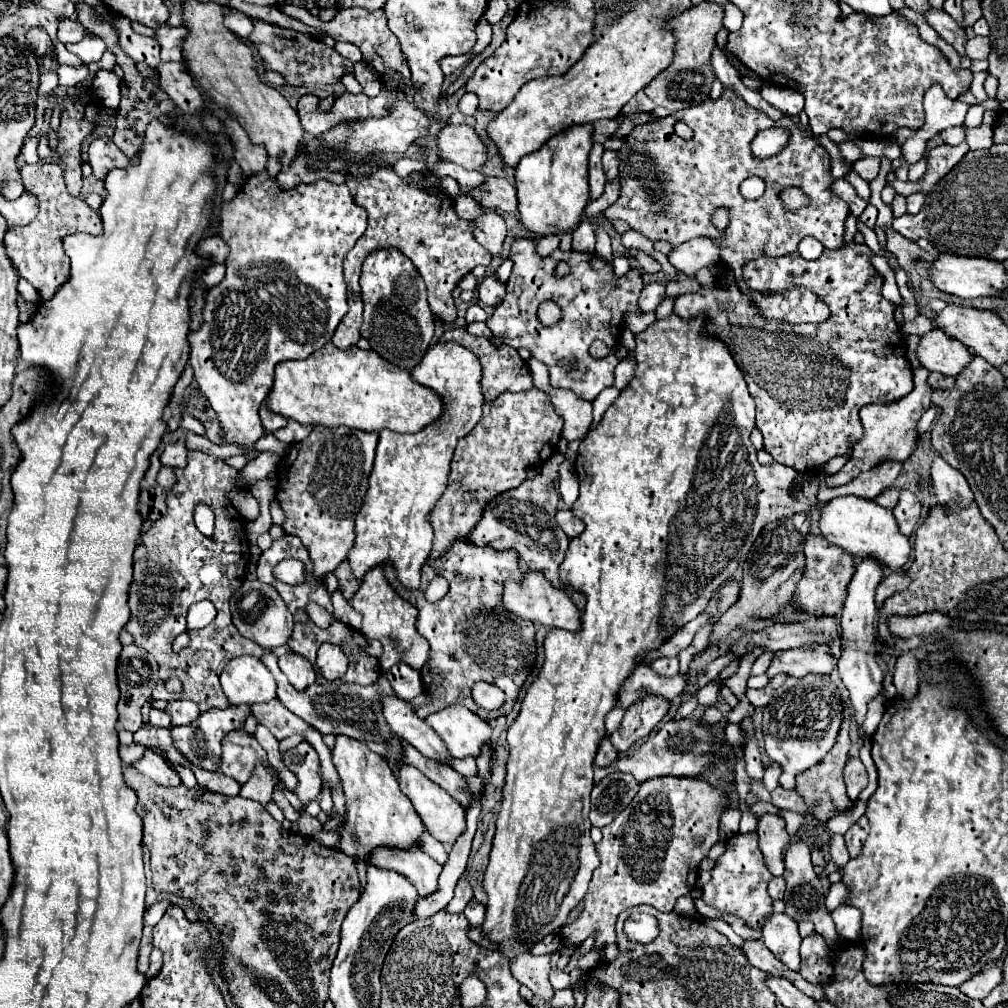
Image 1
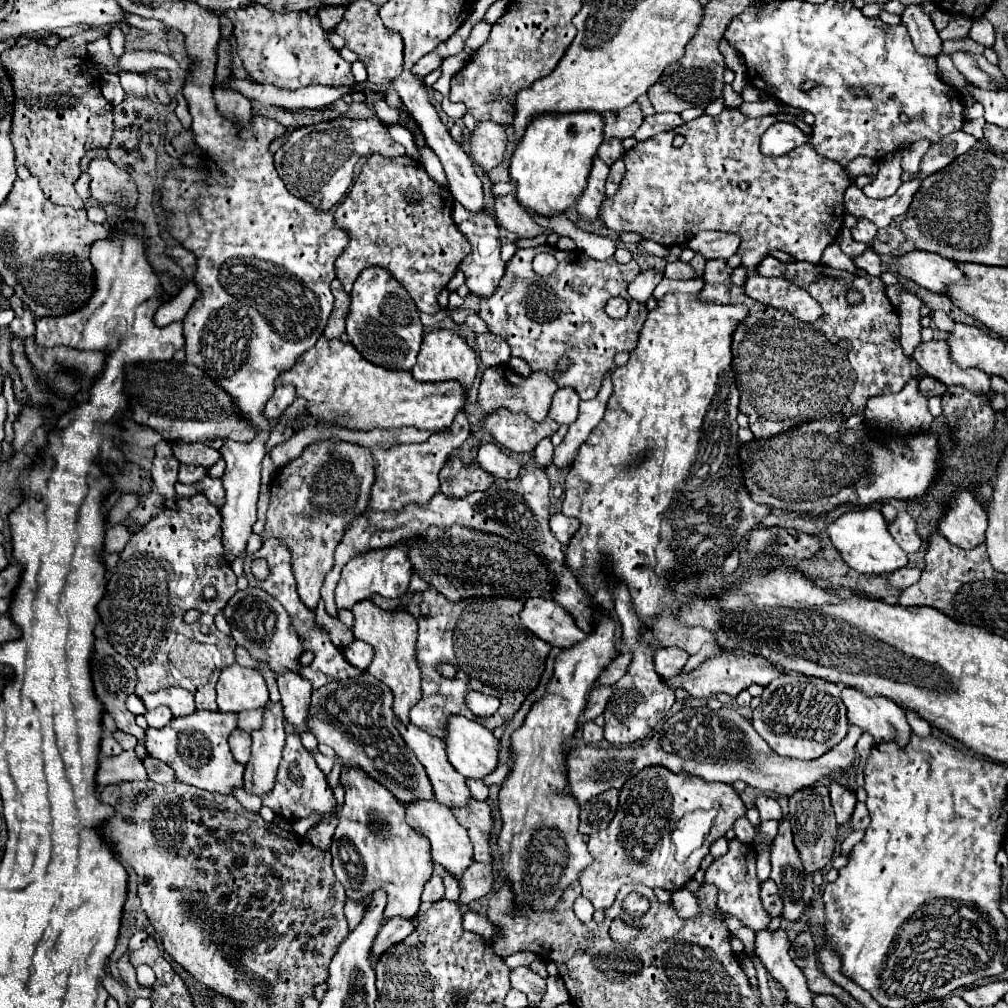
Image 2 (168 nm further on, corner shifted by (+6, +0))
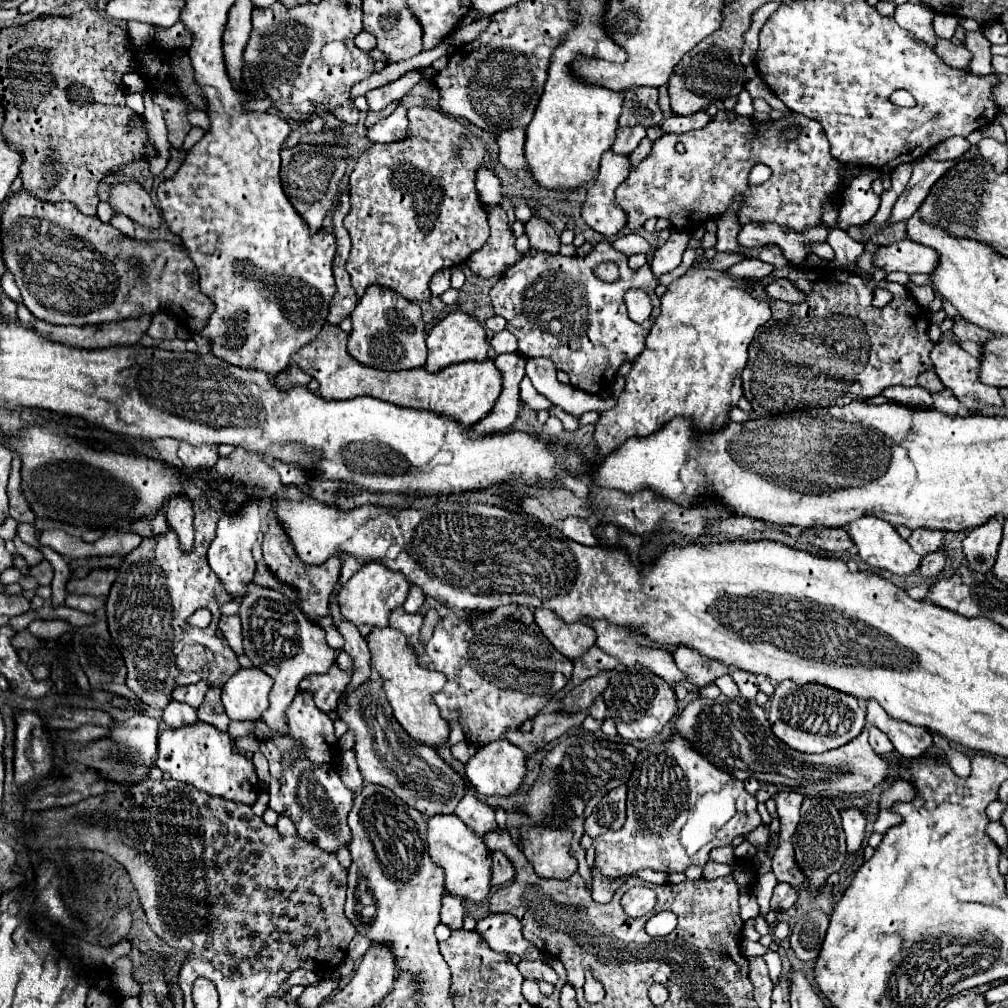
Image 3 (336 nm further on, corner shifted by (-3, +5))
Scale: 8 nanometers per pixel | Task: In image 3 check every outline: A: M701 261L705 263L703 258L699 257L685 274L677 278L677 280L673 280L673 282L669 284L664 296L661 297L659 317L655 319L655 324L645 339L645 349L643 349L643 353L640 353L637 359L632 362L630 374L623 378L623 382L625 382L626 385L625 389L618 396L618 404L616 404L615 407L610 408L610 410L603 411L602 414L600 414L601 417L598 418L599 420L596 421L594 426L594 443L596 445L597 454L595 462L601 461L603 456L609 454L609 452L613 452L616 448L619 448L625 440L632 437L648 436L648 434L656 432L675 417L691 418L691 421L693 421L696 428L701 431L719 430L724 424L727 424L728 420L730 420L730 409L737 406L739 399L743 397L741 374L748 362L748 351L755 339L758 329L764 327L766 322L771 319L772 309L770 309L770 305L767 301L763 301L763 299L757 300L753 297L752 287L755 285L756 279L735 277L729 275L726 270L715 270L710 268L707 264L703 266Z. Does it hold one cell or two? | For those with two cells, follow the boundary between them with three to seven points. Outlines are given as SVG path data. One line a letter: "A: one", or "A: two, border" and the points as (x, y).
A: one

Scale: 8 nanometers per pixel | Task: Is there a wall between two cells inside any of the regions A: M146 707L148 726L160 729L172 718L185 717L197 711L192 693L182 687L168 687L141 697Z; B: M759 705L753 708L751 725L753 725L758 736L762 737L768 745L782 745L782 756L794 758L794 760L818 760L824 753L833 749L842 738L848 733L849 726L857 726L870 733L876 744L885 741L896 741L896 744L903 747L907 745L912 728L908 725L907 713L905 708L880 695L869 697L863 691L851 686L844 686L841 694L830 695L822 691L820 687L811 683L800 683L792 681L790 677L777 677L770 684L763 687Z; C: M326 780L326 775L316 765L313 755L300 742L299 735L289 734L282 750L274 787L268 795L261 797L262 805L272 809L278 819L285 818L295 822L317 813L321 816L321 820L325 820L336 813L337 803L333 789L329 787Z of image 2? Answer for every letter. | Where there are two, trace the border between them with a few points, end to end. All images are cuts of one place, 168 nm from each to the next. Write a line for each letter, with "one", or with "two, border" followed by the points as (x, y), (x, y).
A: two, border (147, 711), (163, 704), (173, 717)
B: two, border (841, 694), (839, 697), (846, 709), (846, 719), (849, 725)
C: one

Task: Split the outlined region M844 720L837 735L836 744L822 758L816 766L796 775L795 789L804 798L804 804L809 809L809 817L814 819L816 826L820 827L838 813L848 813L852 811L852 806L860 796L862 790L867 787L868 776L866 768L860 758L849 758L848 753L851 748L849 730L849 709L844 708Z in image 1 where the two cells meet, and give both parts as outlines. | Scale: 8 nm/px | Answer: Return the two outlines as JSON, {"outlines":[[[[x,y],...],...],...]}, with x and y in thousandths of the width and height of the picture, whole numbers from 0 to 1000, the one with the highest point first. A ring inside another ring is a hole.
{"outlines":[[[[837,702],[837,714],[830,729],[829,738],[823,745],[815,752],[810,760],[790,769],[789,783],[795,791],[798,792],[798,798],[801,798],[803,803],[803,811],[808,813],[810,819],[813,820],[831,807],[841,807],[845,805],[845,795],[839,788],[839,781],[836,773],[836,765],[839,756],[842,755],[841,747],[844,742],[844,735],[841,728],[842,724],[842,703]]],[[[842,752],[836,765],[836,773],[839,788],[843,795],[845,795],[845,798],[848,798],[855,784],[860,781],[861,775],[859,762],[855,755],[853,755],[853,752]]]]}

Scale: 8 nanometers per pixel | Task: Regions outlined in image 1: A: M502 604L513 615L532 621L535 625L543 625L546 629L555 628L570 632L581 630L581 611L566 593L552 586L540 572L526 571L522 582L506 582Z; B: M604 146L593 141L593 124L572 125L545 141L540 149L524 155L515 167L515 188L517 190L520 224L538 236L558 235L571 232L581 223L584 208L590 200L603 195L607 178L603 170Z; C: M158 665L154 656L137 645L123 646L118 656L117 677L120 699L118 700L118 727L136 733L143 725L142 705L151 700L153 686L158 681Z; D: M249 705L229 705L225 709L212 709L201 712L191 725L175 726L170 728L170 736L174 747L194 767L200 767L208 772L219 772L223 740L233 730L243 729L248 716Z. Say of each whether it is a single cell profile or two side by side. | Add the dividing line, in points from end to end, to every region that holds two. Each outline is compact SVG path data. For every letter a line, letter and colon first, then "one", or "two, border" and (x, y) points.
A: one
B: two, border (594, 142), (588, 154), (588, 188), (590, 199)
C: one
D: one

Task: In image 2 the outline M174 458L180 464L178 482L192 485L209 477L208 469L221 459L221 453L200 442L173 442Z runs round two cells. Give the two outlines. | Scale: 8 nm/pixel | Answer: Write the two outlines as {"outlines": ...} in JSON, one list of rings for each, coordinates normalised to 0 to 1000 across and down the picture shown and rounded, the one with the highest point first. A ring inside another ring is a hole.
{"outlines":[[[[172,438],[171,447],[178,459],[200,461],[204,465],[208,465],[219,455],[219,449],[206,440],[198,438]]],[[[179,460],[177,478],[190,481],[198,478],[202,473],[207,473],[204,463],[194,460]]]]}

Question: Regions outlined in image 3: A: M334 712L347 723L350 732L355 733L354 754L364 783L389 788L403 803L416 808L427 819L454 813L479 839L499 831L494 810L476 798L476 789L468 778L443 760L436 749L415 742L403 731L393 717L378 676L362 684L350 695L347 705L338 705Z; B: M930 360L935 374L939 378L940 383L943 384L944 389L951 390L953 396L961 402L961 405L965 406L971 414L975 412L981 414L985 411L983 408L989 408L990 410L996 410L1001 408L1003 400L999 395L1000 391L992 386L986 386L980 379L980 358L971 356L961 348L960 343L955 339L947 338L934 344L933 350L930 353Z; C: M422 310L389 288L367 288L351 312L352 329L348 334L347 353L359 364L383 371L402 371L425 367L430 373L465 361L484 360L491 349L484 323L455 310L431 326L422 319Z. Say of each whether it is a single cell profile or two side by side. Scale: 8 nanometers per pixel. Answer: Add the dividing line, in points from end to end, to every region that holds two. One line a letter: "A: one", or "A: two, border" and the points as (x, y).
A: two, border (475, 791), (469, 788), (456, 804), (454, 812)
B: one
C: two, border (428, 328), (425, 337), (427, 348), (425, 366)

